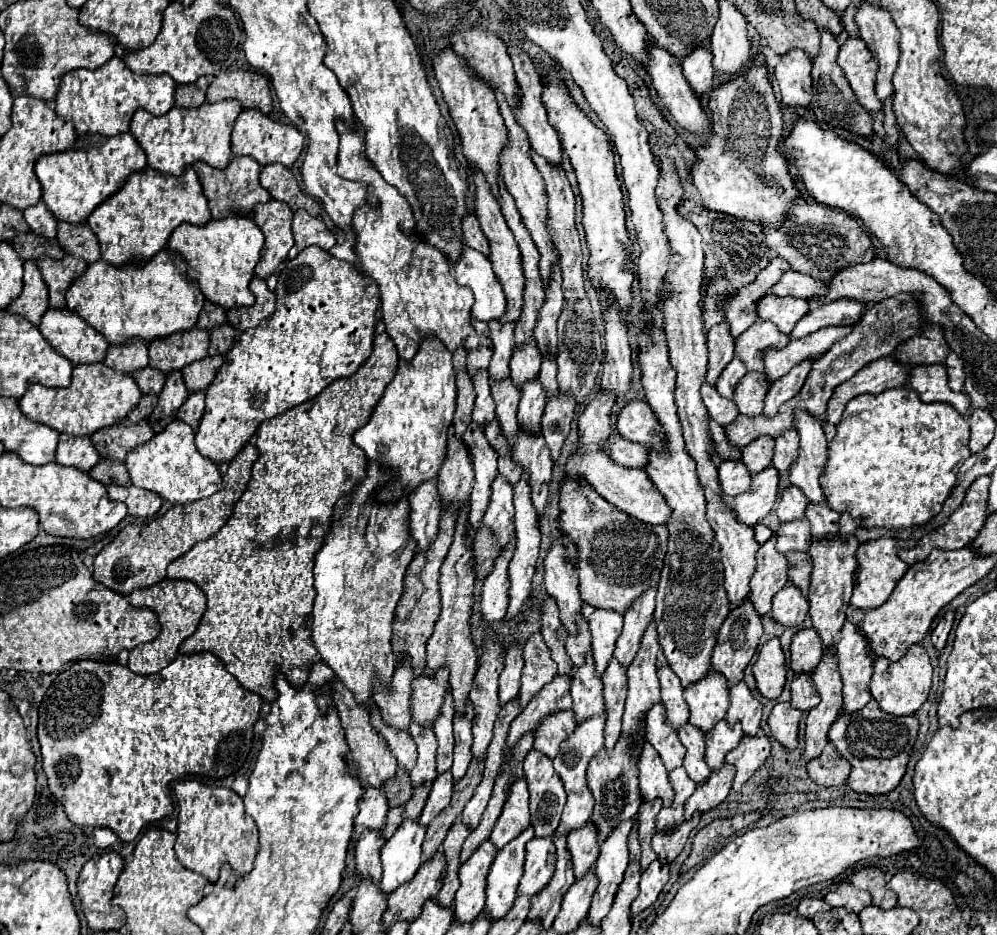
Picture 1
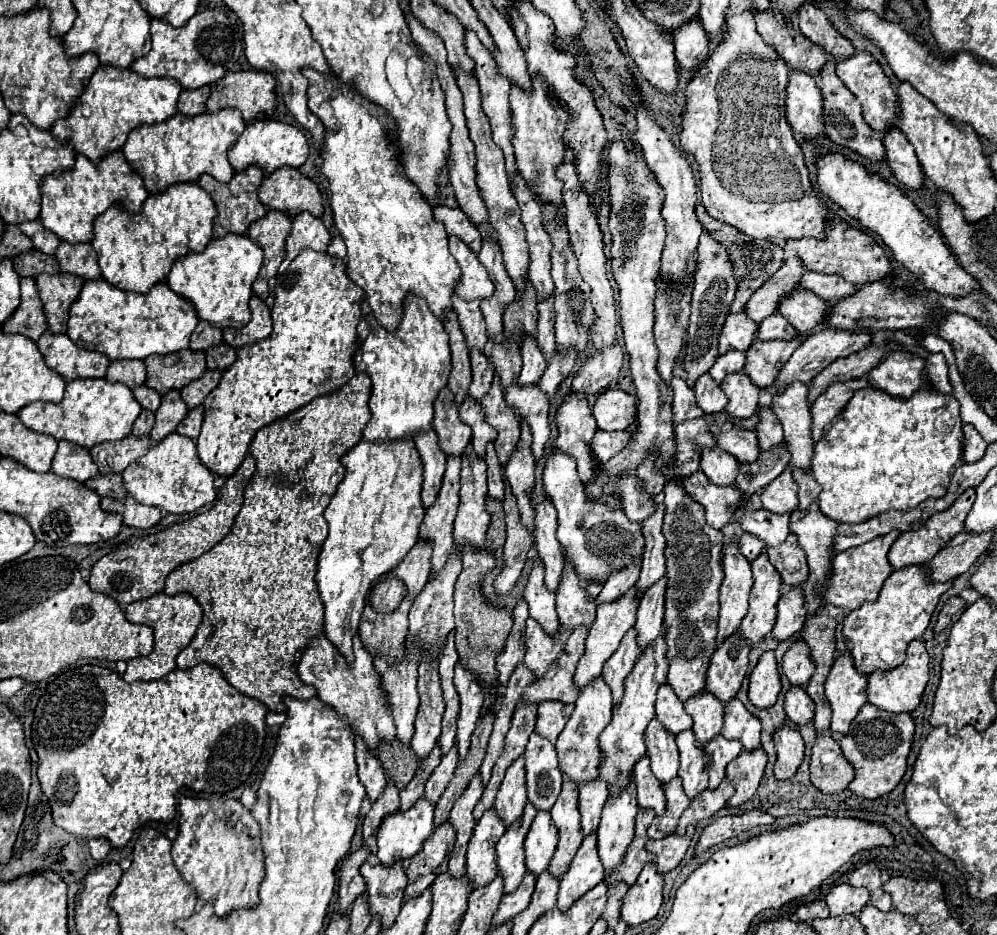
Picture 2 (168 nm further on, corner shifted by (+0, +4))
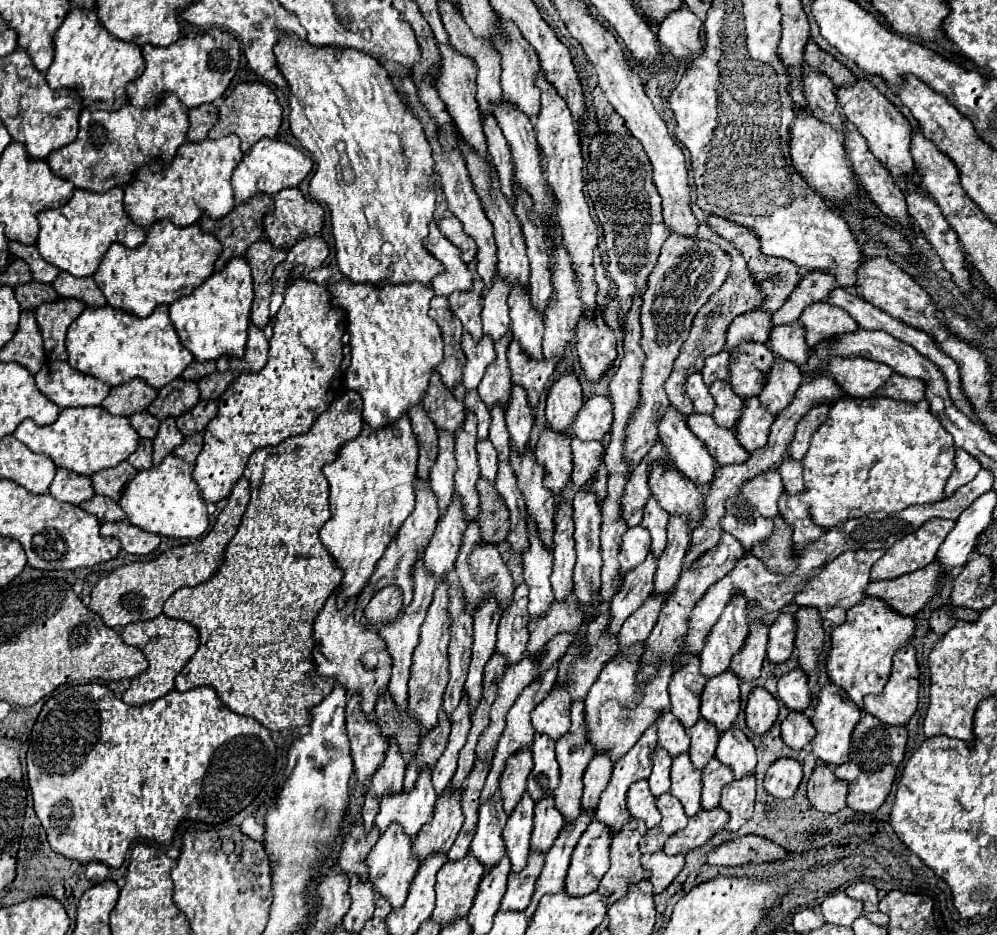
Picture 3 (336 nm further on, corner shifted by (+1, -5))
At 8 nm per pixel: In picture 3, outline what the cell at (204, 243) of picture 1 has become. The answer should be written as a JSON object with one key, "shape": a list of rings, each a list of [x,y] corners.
{"shape":[[[233,257],[221,271],[209,275],[201,287],[169,305],[171,323],[181,343],[195,355],[197,361],[219,359],[221,355],[241,357],[247,343],[247,325],[253,303],[251,267],[245,257]]]}

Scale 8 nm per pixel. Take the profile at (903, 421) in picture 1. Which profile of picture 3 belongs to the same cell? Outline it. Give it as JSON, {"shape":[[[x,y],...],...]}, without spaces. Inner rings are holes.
{"shape":[[[847,395],[831,407],[827,421],[811,437],[811,449],[803,459],[807,491],[799,497],[801,500],[788,493],[782,495],[779,513],[793,529],[795,547],[805,549],[805,543],[817,541],[825,529],[851,517],[875,511],[895,513],[911,505],[941,501],[949,473],[953,473],[953,459],[953,437],[945,433],[927,401],[855,399]],[[812,519],[817,525],[813,525]]]}

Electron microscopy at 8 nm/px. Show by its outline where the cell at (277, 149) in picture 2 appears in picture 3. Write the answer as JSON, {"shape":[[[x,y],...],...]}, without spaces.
{"shape":[[[263,137],[249,149],[249,153],[241,159],[241,163],[233,171],[231,185],[235,191],[235,201],[243,203],[249,197],[253,197],[255,193],[273,195],[285,187],[297,187],[309,175],[311,167],[313,167],[313,159],[307,157],[305,153],[301,153],[299,149],[295,149],[293,145]]]}

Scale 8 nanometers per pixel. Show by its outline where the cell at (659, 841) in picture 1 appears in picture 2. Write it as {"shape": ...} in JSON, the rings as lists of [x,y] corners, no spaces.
{"shape":[[[688,828],[686,834],[682,834],[682,836],[670,834],[662,840],[648,840],[646,842],[646,850],[656,854],[656,866],[658,866],[660,874],[674,870],[682,862],[684,854],[690,846],[692,834],[694,834],[694,828]]]}

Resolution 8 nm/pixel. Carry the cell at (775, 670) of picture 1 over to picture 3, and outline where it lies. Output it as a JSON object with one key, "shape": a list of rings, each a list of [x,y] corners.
{"shape":[[[755,687],[747,699],[745,715],[747,715],[747,725],[753,733],[765,733],[771,729],[779,713],[779,705],[775,697],[765,689],[765,687]]]}

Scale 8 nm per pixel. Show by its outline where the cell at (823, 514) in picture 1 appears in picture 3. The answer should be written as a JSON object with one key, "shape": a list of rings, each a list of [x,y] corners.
{"shape":[[[793,459],[783,461],[779,467],[779,473],[783,477],[783,485],[789,491],[789,495],[801,495],[805,491],[803,469],[801,469],[799,461],[793,461]]]}

